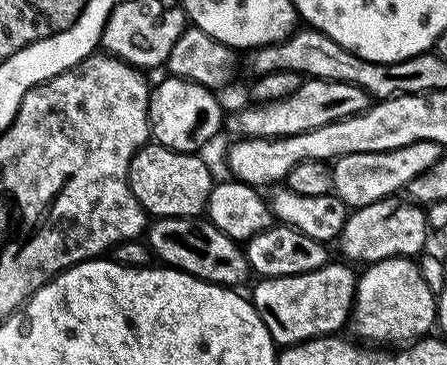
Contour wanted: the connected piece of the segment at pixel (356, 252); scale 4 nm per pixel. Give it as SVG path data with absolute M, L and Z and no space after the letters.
M394 195L354 209L341 230L337 247L343 251L344 261L366 266L394 256L418 257L426 249L423 247L427 244L427 236L429 229L424 209L406 198Z

